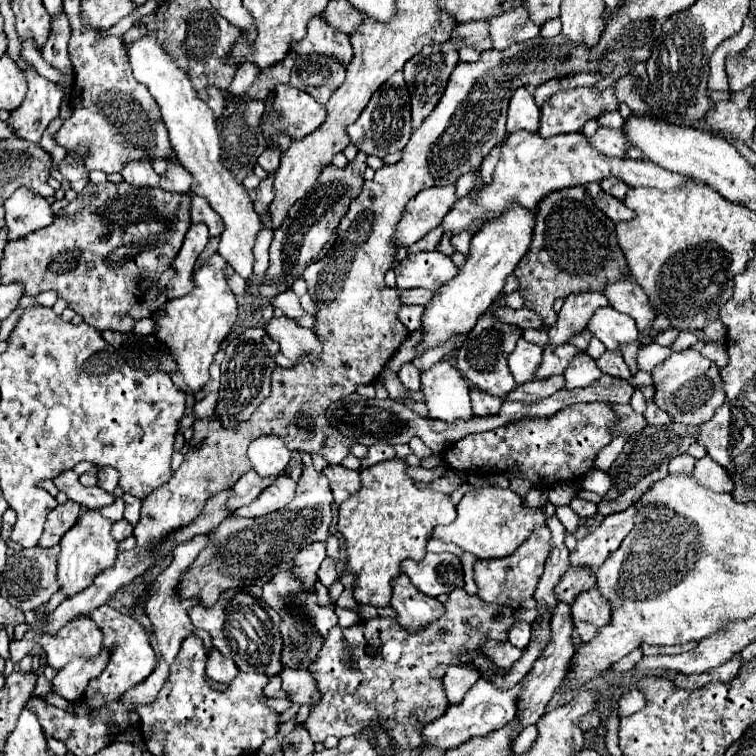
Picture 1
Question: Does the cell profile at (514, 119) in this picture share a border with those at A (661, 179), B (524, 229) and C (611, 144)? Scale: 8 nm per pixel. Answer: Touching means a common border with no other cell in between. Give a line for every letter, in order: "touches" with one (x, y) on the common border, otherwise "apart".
A: touches (523, 129)
B: apart
C: apart

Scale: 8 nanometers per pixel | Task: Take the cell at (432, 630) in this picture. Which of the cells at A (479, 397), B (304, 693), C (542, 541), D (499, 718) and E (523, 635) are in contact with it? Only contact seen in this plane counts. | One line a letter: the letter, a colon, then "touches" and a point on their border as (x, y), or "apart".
A: apart
B: touches (316, 686)
C: touches (494, 603)
D: touches (431, 723)
E: touches (509, 629)

